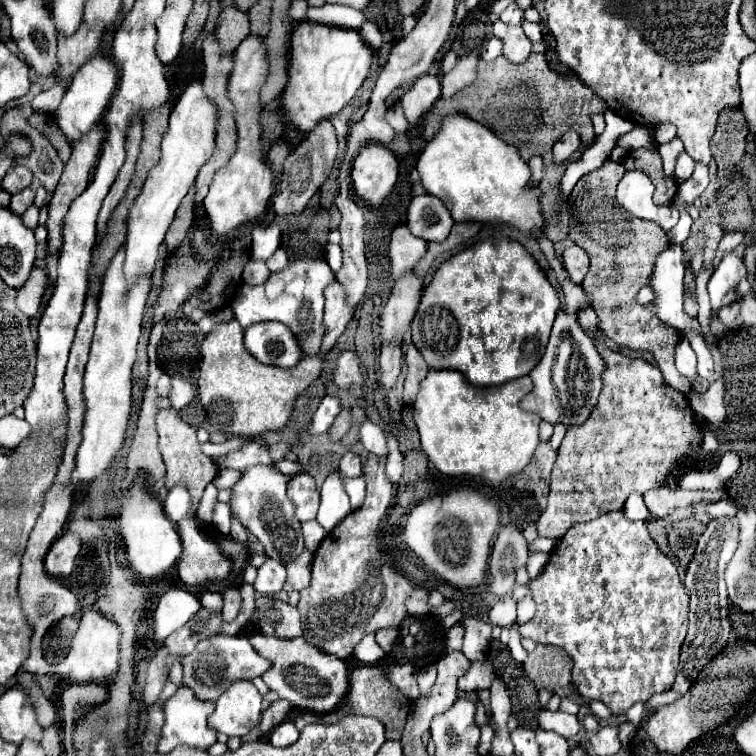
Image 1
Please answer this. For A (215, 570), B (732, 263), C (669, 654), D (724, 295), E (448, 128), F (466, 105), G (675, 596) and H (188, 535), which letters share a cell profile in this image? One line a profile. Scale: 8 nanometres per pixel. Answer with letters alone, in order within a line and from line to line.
A H
B D
C G
E
F

